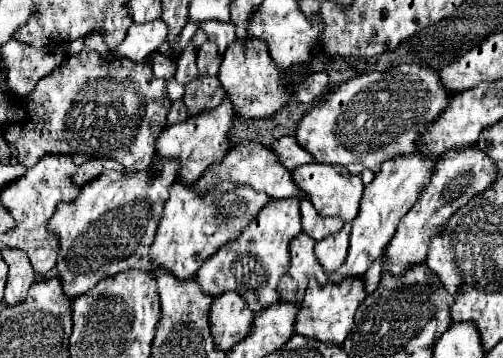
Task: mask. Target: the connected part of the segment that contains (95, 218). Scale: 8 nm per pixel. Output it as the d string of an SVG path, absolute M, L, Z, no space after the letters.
M164 162L160 178L152 180L152 170L140 174L108 172L96 182L82 186L76 202L60 204L48 222L52 234L58 236L58 278L68 298L82 296L100 280L118 272L138 268L150 270L148 250L154 242L162 208L168 200L168 188L176 180L176 162Z

